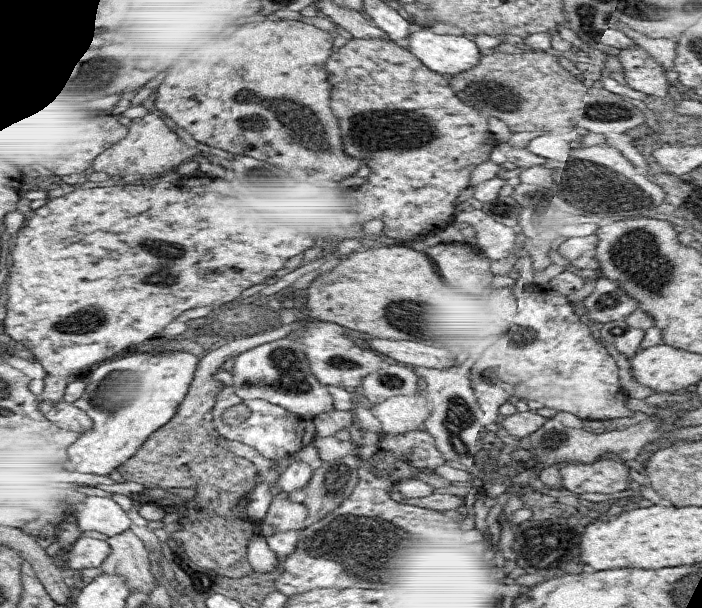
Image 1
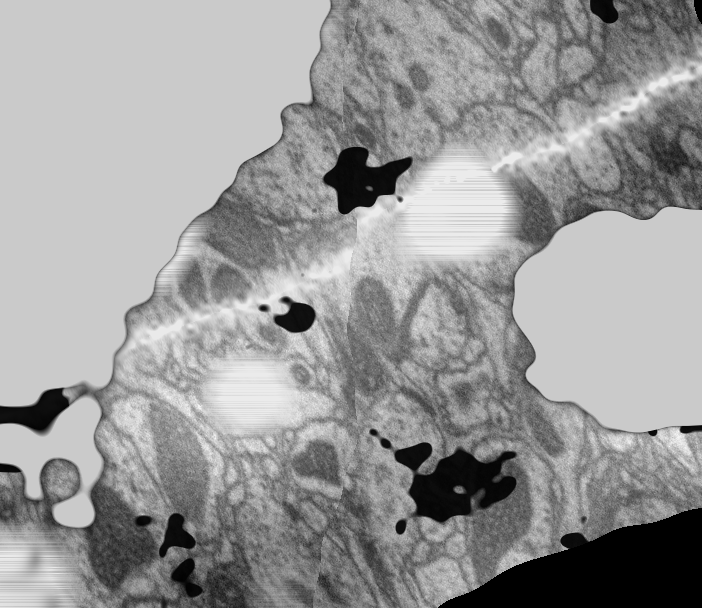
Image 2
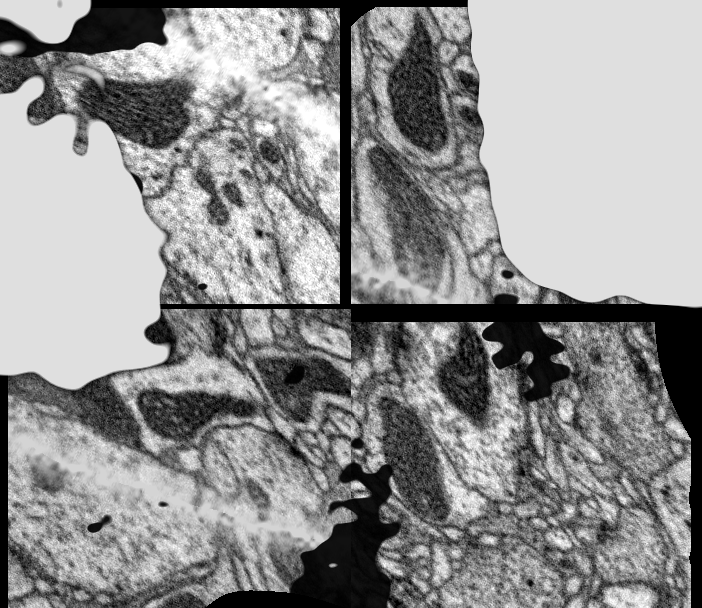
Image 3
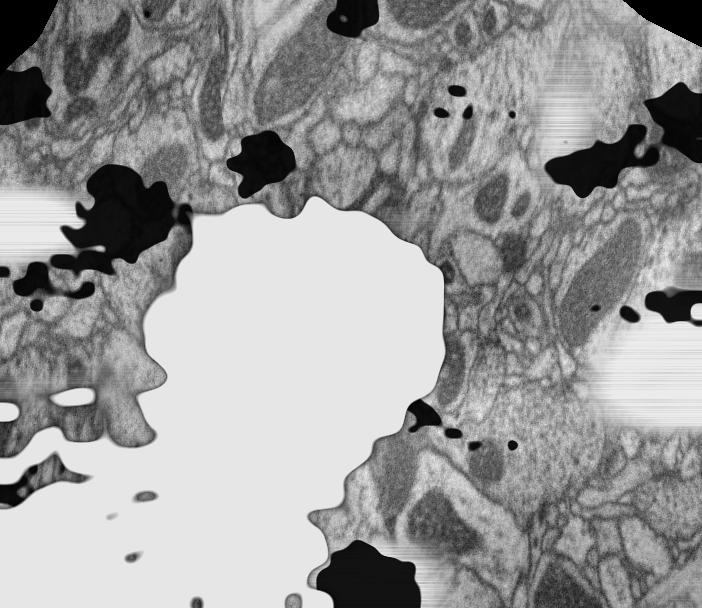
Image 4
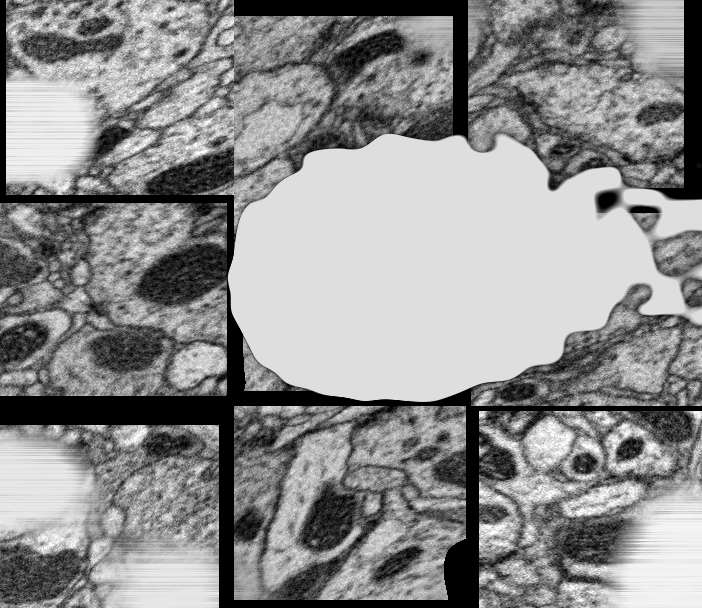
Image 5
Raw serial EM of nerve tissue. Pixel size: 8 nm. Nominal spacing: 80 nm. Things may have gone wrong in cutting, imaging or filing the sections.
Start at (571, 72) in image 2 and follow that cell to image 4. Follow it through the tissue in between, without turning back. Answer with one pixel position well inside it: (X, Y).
(48, 309)

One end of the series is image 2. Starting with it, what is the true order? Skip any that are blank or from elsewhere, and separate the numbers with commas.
2, 3, 4, 5, 1

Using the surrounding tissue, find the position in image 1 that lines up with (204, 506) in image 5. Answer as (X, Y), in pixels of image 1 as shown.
(187, 501)

